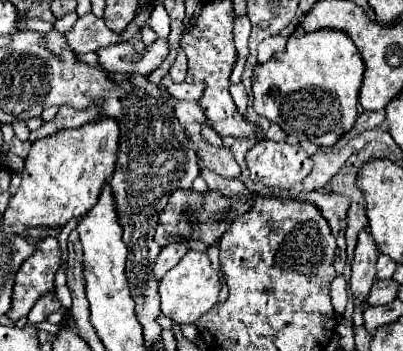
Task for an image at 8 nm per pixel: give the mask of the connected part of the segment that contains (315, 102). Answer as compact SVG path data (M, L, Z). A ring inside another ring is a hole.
M341 31L291 35L287 47L253 71L255 111L277 123L291 139L335 145L357 119L357 97L363 81L363 59L351 37Z

